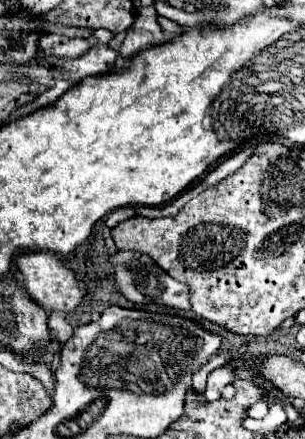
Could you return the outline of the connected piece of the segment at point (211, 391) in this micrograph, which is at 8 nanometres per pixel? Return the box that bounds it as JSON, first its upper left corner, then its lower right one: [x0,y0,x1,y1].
[202,365,234,401]

